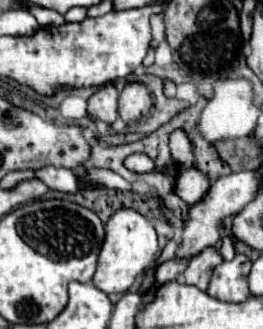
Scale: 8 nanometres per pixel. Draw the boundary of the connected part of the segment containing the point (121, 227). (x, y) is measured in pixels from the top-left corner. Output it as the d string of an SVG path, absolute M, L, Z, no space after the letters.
M121 209L111 215L111 219L105 225L105 243L99 253L97 273L93 277L93 285L99 287L105 293L125 293L137 275L141 275L157 255L157 233L147 217L137 213L135 209Z

